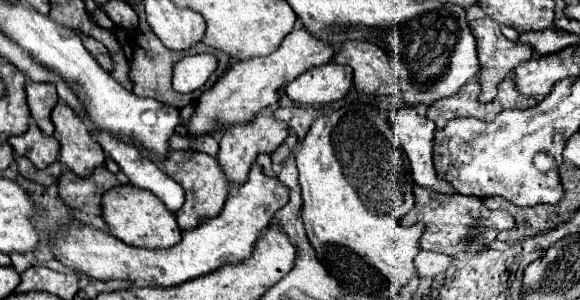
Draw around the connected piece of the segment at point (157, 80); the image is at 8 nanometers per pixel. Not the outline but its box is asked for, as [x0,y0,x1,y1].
[130,31,230,109]

